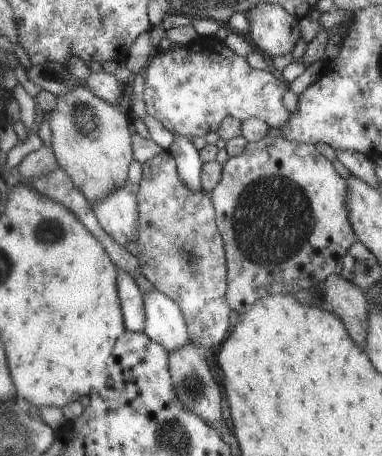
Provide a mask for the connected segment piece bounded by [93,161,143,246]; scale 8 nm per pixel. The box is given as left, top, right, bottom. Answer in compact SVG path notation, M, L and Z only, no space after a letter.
M133 161L127 182L93 205L101 226L123 246L138 239L139 204L136 202L136 192L142 172L142 163Z

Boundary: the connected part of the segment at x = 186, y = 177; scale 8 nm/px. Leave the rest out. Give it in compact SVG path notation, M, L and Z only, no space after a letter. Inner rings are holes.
M175 135L168 146L169 151L176 161L176 171L180 179L189 189L200 188L200 170L203 163L200 161L199 151L187 137Z

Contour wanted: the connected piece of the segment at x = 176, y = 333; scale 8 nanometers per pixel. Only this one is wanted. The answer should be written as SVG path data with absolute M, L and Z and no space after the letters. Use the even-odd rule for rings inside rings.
M154 290L142 295L144 334L159 343L167 354L190 342L181 309L168 296Z

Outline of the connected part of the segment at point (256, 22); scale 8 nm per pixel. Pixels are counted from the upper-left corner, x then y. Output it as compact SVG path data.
M259 4L244 15L248 20L249 38L265 58L291 53L300 39L298 19L279 5Z

